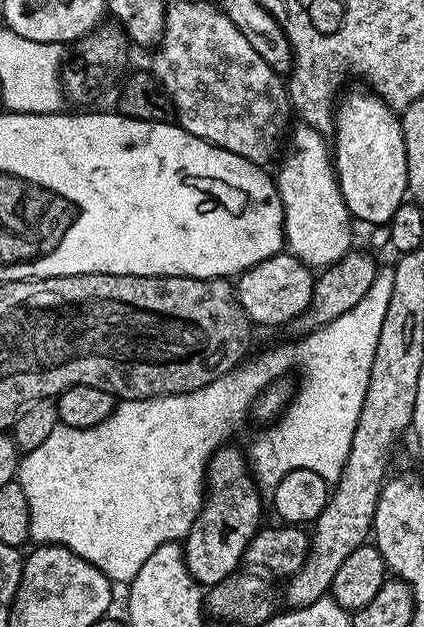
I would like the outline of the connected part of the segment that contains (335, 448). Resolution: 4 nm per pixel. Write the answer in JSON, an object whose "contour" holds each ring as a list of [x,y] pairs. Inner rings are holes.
{"contour":[[[383,267],[377,278],[372,282],[368,294],[364,294],[364,298],[360,298],[360,302],[356,302],[356,306],[352,306],[352,310],[348,310],[348,314],[340,314],[340,318],[336,318],[335,321],[328,322],[322,328],[295,339],[292,342],[295,344],[282,344],[279,348],[274,348],[271,352],[256,357],[255,360],[253,358],[247,359],[239,364],[234,371],[216,378],[208,386],[184,394],[176,394],[175,396],[153,396],[147,400],[124,400],[115,403],[113,410],[110,411],[110,416],[104,418],[104,422],[100,422],[91,428],[73,428],[67,424],[59,424],[57,428],[52,430],[52,434],[48,434],[48,438],[44,438],[44,442],[40,442],[40,446],[36,446],[36,450],[27,452],[21,457],[18,466],[16,482],[24,490],[24,498],[28,498],[30,540],[38,546],[59,544],[68,550],[72,550],[80,558],[84,558],[96,565],[111,582],[134,580],[140,566],[144,566],[144,562],[148,562],[152,550],[156,550],[165,544],[185,541],[186,535],[192,530],[192,522],[196,522],[204,503],[206,470],[210,466],[212,454],[217,448],[223,447],[229,441],[226,439],[245,422],[246,415],[248,417],[251,415],[254,401],[262,395],[265,389],[271,387],[279,378],[282,378],[282,375],[289,368],[298,367],[302,371],[302,385],[299,386],[298,393],[293,393],[292,399],[286,404],[281,415],[267,427],[271,428],[267,432],[260,433],[251,442],[250,448],[248,447],[248,460],[252,465],[252,475],[259,489],[262,490],[273,490],[292,470],[312,470],[327,478],[337,478],[342,473],[344,458],[350,453],[350,434],[356,430],[360,410],[364,406],[364,394],[368,390],[368,378],[372,374],[372,358],[376,358],[376,342],[380,342],[380,326],[384,326],[384,314],[388,314],[388,302],[392,299],[393,277],[393,267]]]}

